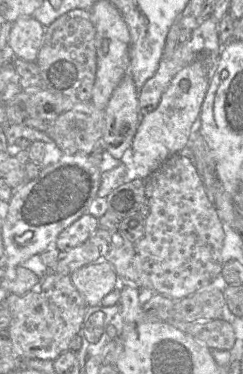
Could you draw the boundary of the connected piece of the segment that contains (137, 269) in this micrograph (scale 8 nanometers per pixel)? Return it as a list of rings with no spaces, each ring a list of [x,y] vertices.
[[[181,153],[172,155],[145,179],[145,191],[150,203],[150,214],[146,219],[144,235],[137,243],[128,240],[117,229],[99,227],[83,244],[60,253],[58,262],[51,271],[59,275],[71,275],[79,268],[105,261],[114,267],[125,285],[131,284],[172,299],[186,298],[202,288],[218,283],[224,266],[222,261],[226,237],[224,223],[209,199],[193,161]]]

